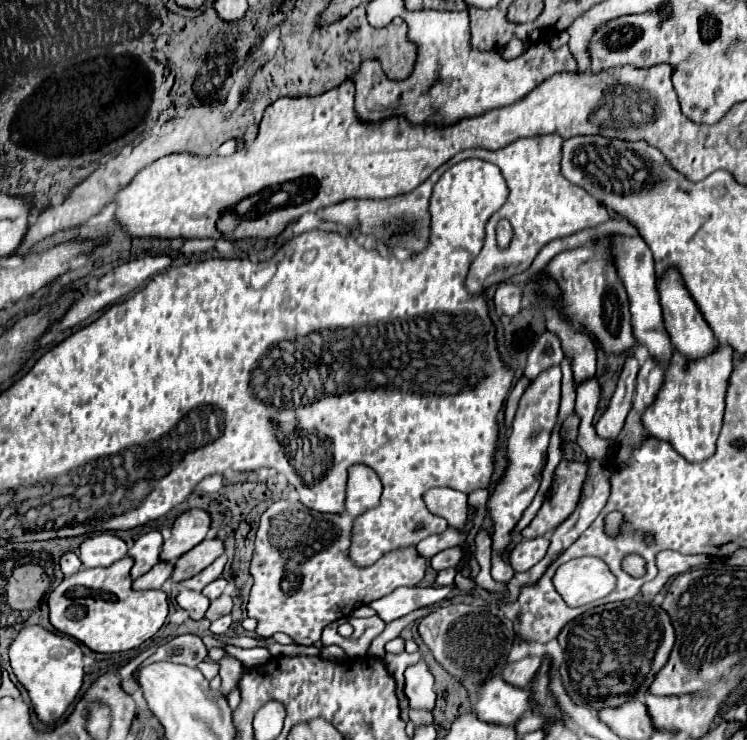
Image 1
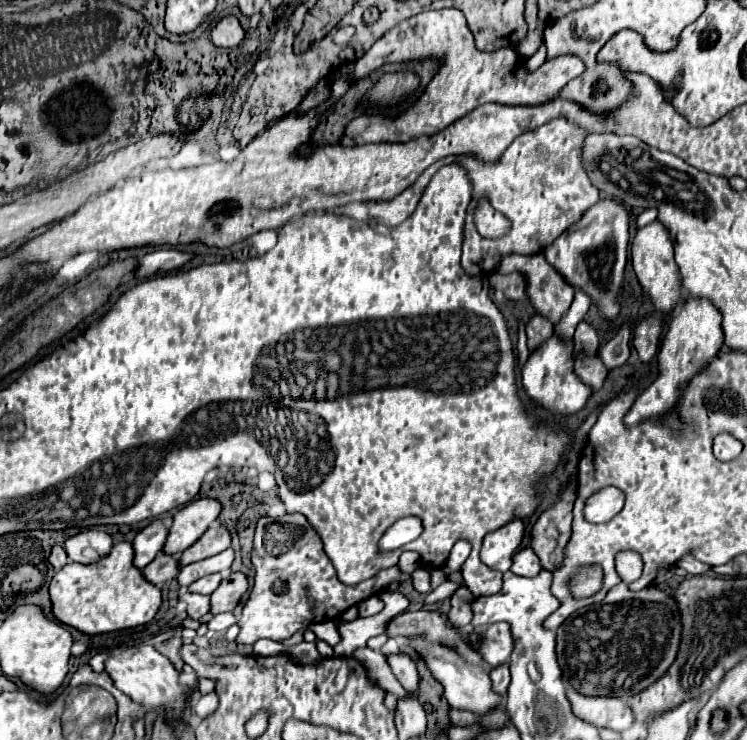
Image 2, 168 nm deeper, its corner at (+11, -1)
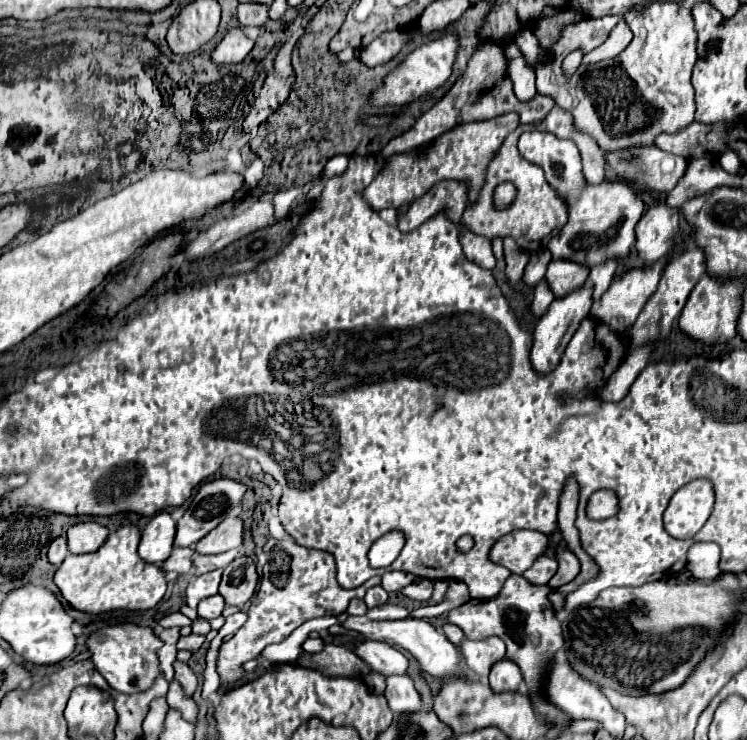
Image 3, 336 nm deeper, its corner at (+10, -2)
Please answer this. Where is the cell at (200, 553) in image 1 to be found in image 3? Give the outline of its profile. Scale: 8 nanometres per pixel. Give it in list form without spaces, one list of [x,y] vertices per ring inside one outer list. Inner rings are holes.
[[[227,518],[225,522],[221,522],[217,526],[217,530],[211,530],[205,538],[201,538],[201,542],[197,542],[195,550],[199,554],[221,554],[231,548],[239,548],[241,544],[243,544],[243,520],[241,518]]]

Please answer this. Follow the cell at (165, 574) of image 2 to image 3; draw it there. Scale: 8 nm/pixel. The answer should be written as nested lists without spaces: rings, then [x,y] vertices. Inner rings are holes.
[[[175,548],[173,554],[167,558],[163,570],[165,572],[187,574],[191,570],[191,558],[193,558],[193,554],[195,554],[193,548]]]

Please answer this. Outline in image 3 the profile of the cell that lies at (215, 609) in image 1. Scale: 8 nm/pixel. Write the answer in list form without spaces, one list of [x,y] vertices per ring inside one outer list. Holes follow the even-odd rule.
[[[251,556],[235,558],[223,570],[223,580],[219,586],[219,592],[225,598],[225,604],[243,608],[253,596],[257,588],[257,580],[259,580],[259,574]]]

